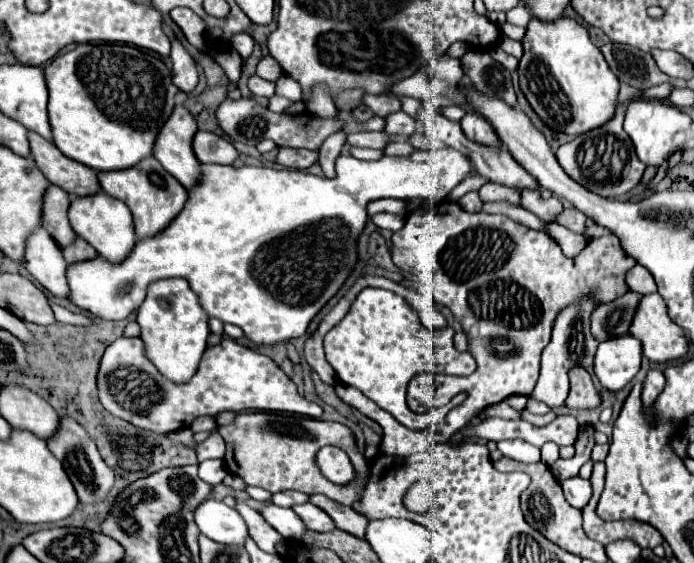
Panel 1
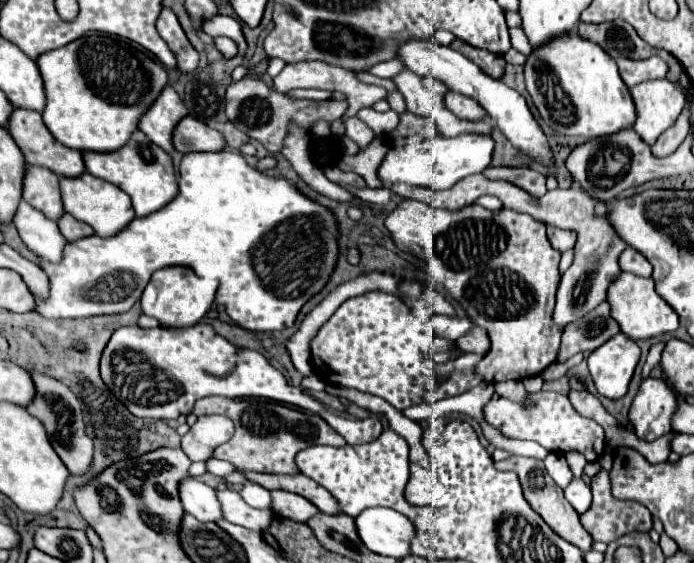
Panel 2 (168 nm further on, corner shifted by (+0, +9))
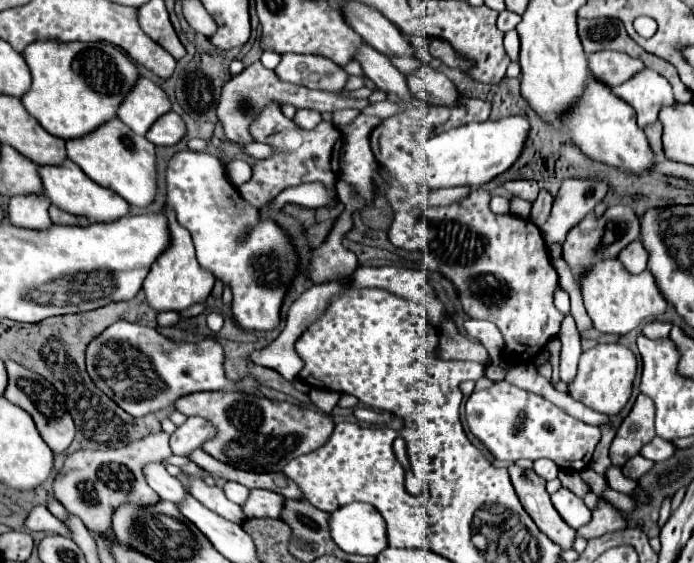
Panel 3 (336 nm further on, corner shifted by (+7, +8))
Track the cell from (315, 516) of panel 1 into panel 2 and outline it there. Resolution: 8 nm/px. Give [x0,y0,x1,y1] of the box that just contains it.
[270,490,316,522]

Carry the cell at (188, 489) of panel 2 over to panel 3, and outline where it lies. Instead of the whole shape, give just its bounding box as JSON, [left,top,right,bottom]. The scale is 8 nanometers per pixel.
[143,463,189,505]

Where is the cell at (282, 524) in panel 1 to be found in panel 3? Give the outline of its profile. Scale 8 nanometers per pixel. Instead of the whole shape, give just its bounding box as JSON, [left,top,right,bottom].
[223,483,249,505]

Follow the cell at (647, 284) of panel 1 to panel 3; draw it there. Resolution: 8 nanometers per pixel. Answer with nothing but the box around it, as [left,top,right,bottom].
[619,241,647,273]

